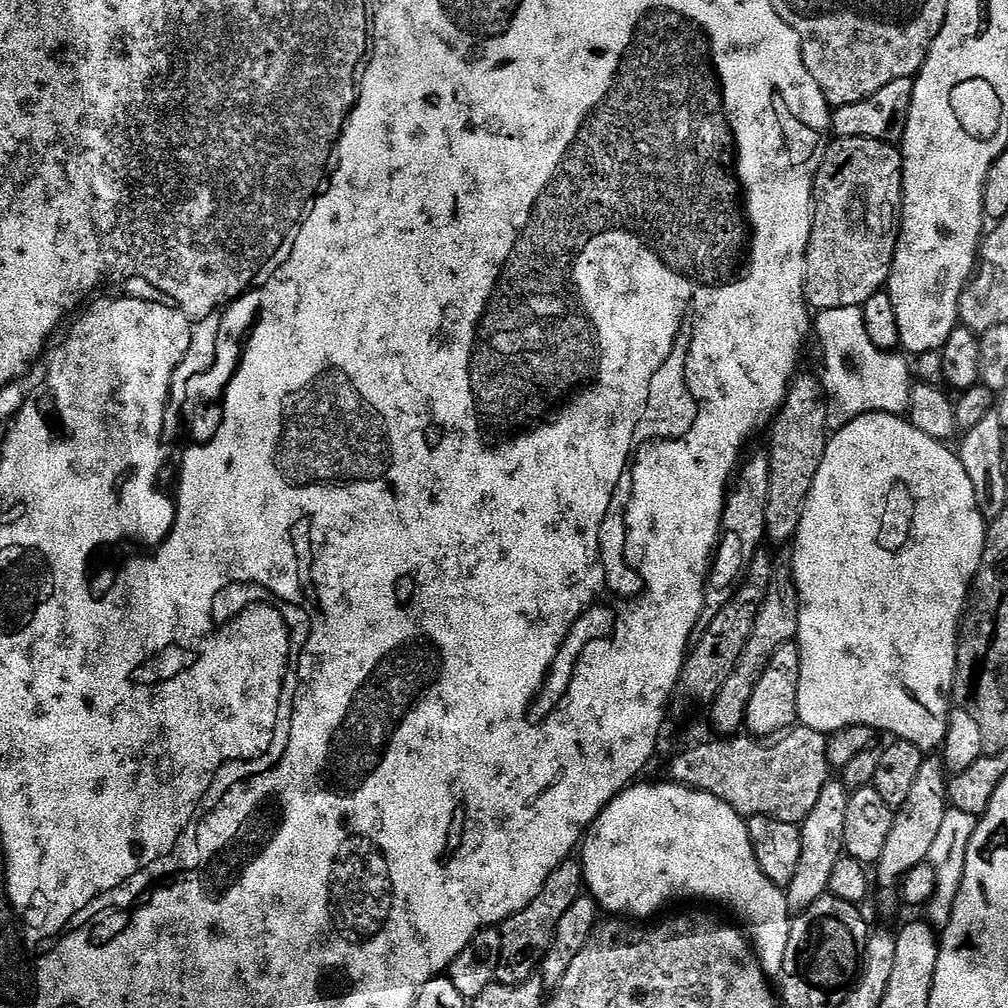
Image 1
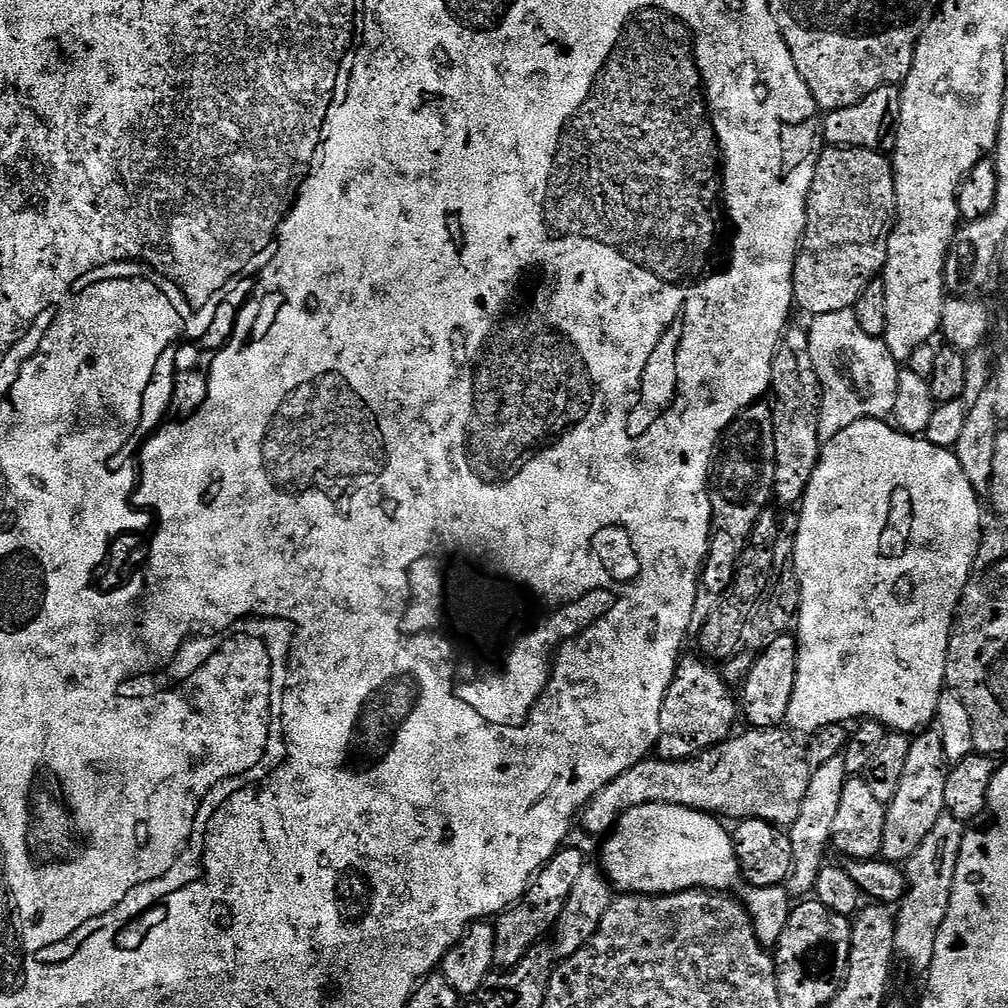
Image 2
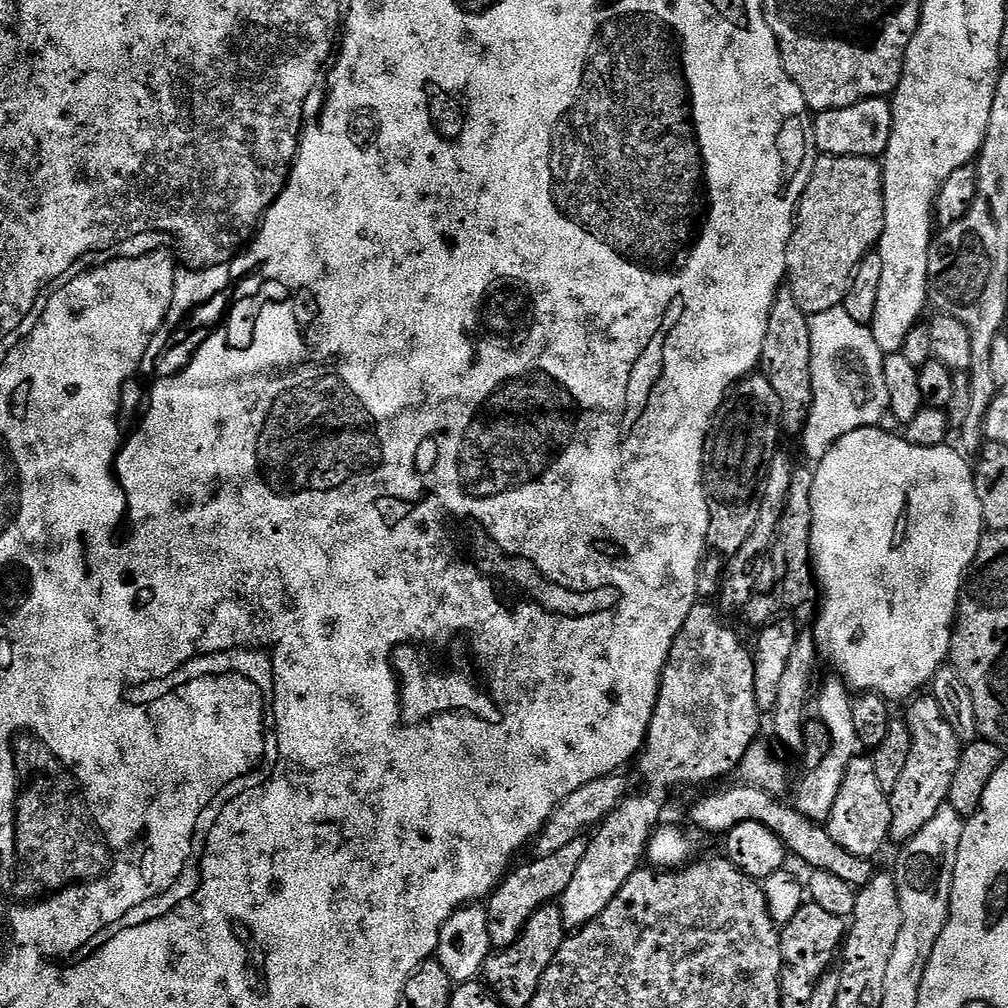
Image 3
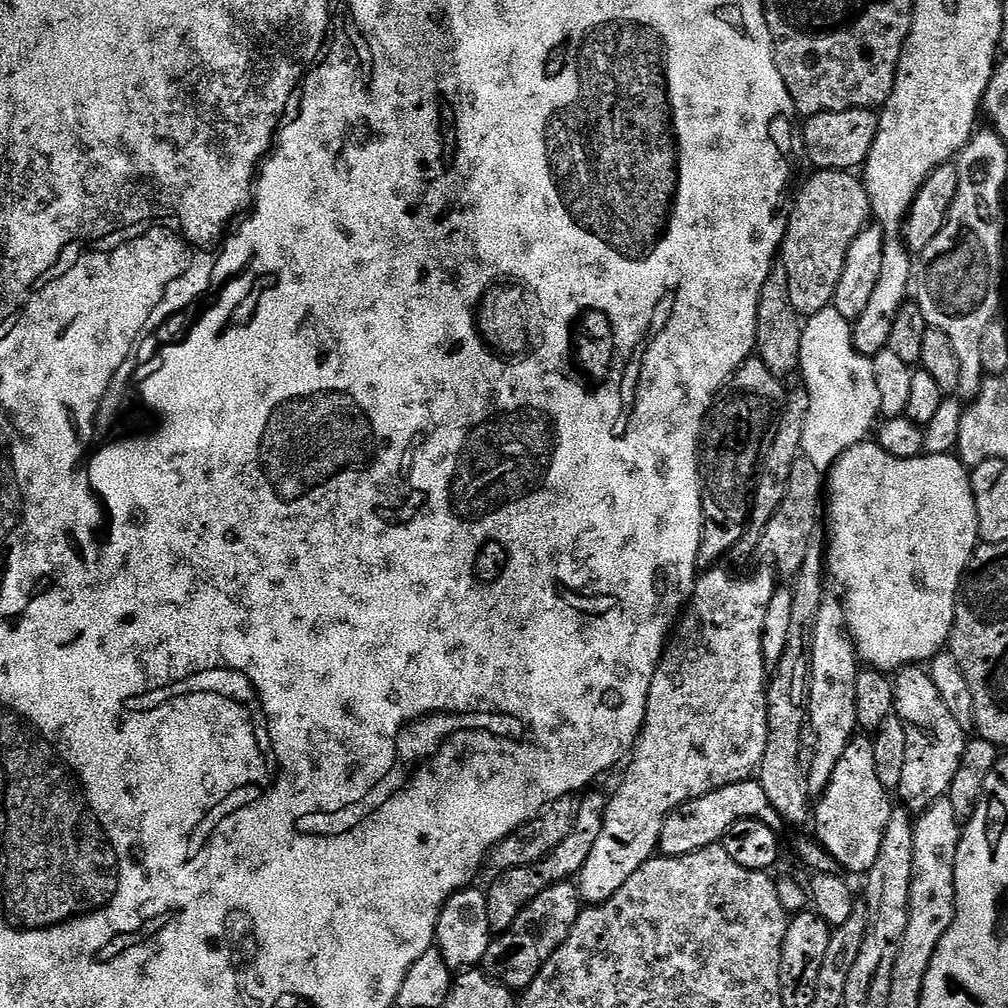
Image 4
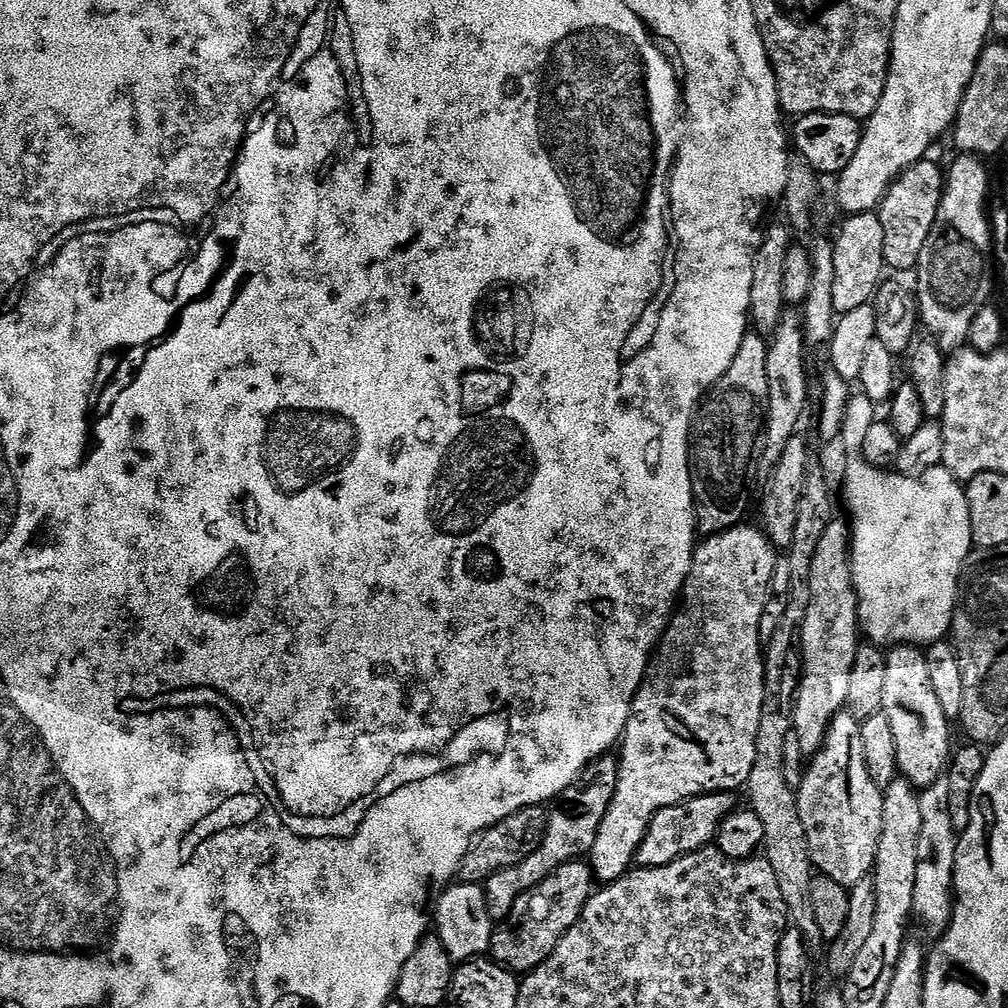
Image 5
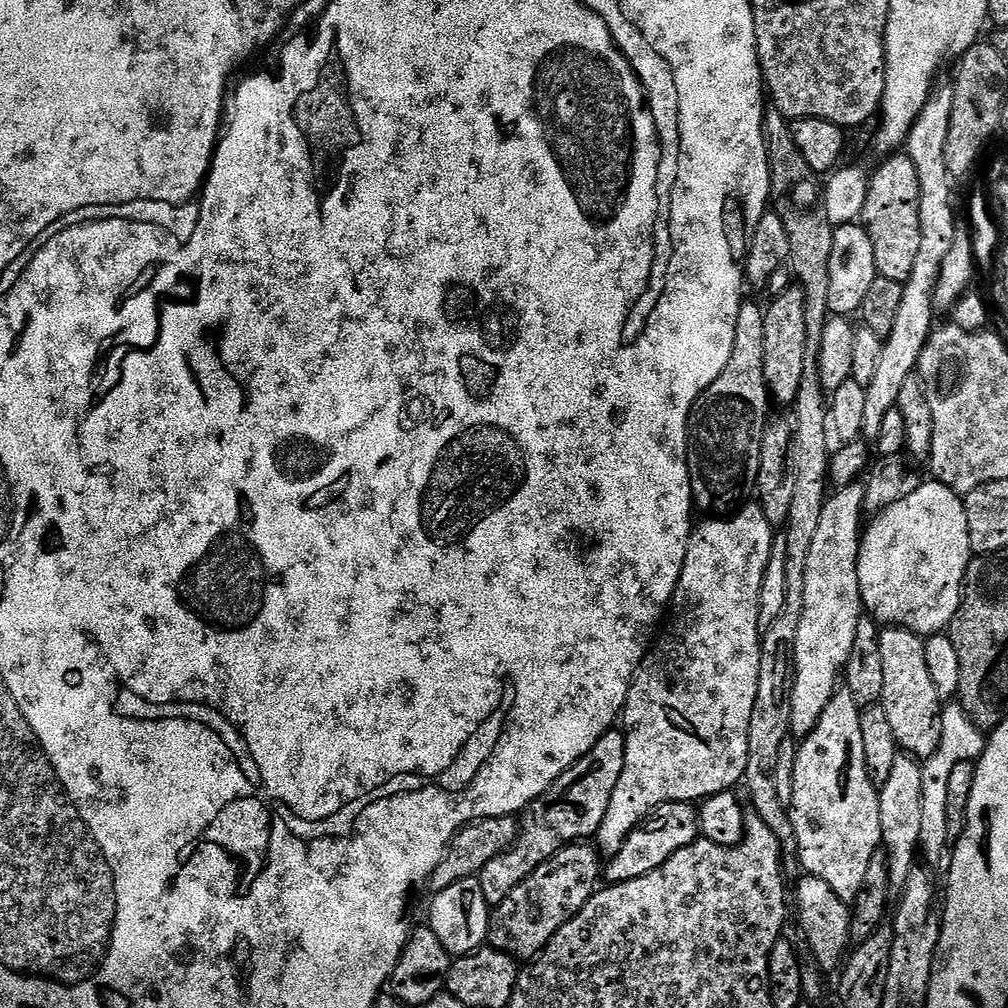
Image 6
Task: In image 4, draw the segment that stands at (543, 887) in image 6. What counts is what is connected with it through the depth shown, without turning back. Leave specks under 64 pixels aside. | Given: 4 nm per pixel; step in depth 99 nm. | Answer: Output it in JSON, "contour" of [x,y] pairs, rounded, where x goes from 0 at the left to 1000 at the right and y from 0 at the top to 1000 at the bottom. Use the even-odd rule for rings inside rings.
{"contour":[[[557,875],[546,878],[534,891],[530,891],[510,911],[504,925],[495,926],[485,937],[480,954],[479,963],[489,972],[501,976],[509,982],[525,980],[530,970],[538,962],[538,958],[562,935],[569,915],[577,904],[575,883],[570,876]]]}

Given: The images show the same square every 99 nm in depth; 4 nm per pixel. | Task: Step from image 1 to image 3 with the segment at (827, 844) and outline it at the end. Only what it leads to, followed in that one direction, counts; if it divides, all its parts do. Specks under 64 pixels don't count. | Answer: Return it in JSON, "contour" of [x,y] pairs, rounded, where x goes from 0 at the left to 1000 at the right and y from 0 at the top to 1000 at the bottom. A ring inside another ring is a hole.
{"contour":[[[824,673],[813,683],[813,688],[809,688],[808,702],[813,705],[813,714],[821,725],[821,747],[814,752],[813,758],[810,758],[794,774],[790,782],[790,794],[788,801],[800,812],[811,815],[819,815],[827,804],[827,795],[831,792],[831,784],[835,784],[835,776],[839,772],[839,764],[846,754],[854,749],[855,743],[851,736],[851,727],[847,721],[847,704],[845,696],[846,688],[840,679],[832,673]]]}

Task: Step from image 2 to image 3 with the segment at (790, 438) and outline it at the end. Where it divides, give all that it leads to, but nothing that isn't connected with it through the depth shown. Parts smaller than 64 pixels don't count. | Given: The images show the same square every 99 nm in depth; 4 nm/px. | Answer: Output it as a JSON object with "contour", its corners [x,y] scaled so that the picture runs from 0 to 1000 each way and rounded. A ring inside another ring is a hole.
{"contour":[[[775,289],[764,308],[764,319],[760,319],[760,335],[756,339],[753,368],[768,383],[774,400],[774,424],[779,430],[793,434],[798,428],[806,402],[806,372],[804,371],[804,323],[803,314],[788,300],[781,289]]]}

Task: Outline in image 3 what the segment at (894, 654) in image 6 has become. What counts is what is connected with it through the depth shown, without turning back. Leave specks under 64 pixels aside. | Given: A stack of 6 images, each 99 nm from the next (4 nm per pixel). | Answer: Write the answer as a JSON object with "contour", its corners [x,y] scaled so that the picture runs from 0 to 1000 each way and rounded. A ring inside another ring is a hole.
{"contour":[[[917,689],[906,693],[900,699],[902,700],[899,713],[903,724],[903,752],[899,752],[895,772],[891,772],[891,780],[887,780],[887,784],[883,787],[885,814],[881,828],[886,834],[890,833],[890,838],[893,839],[905,833],[907,827],[911,827],[911,823],[915,823],[915,819],[919,819],[919,815],[923,815],[927,808],[931,808],[934,800],[940,797],[942,780],[946,768],[949,767],[954,745],[954,737],[936,711],[931,696],[924,689]]]}

